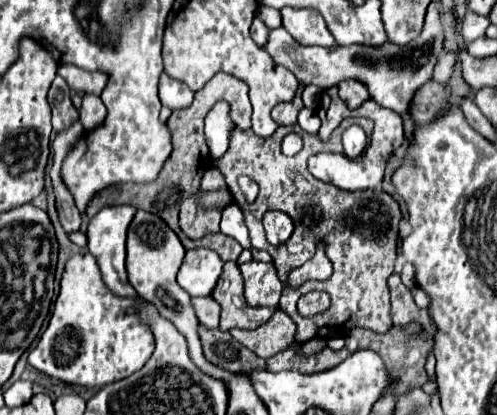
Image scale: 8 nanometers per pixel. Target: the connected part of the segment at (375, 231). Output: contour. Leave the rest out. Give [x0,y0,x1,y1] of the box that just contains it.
[215,118,401,342]

